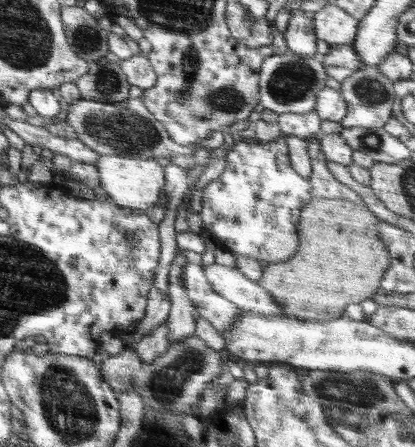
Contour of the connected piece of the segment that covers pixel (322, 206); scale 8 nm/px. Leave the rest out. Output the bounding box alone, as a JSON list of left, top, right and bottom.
[257,198,391,322]

